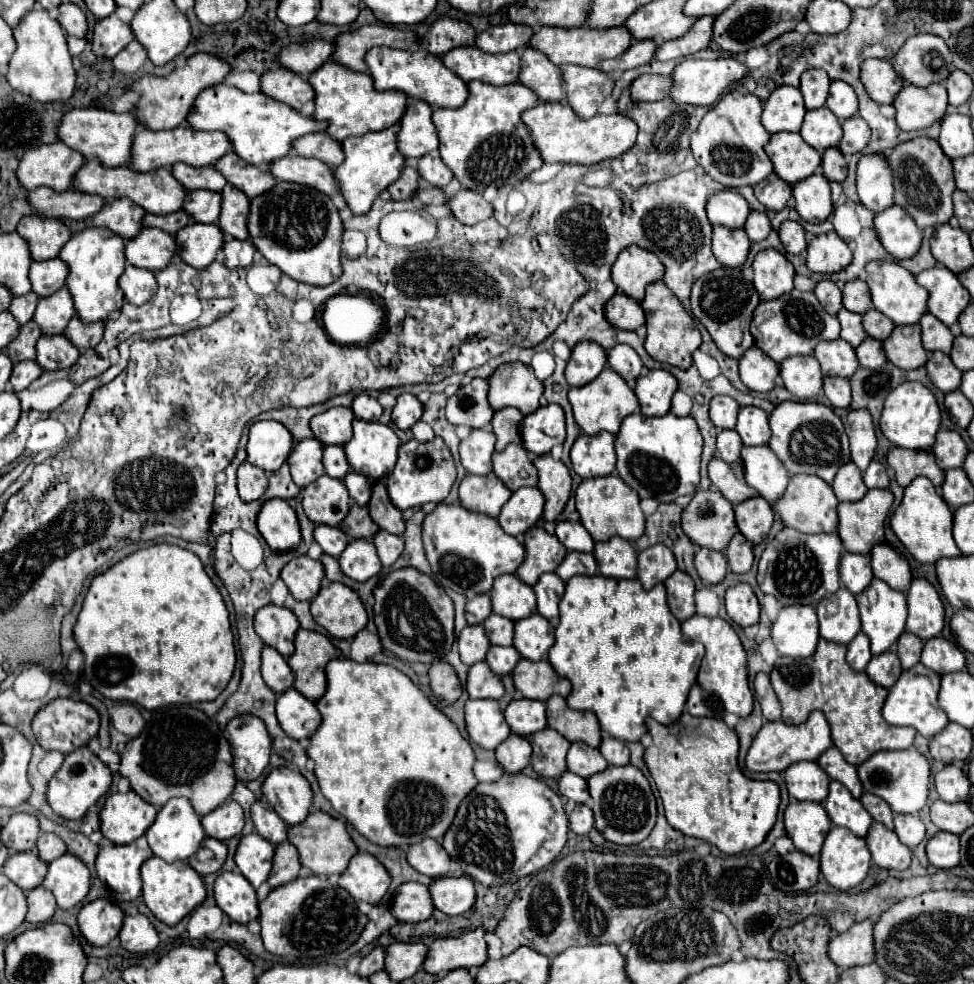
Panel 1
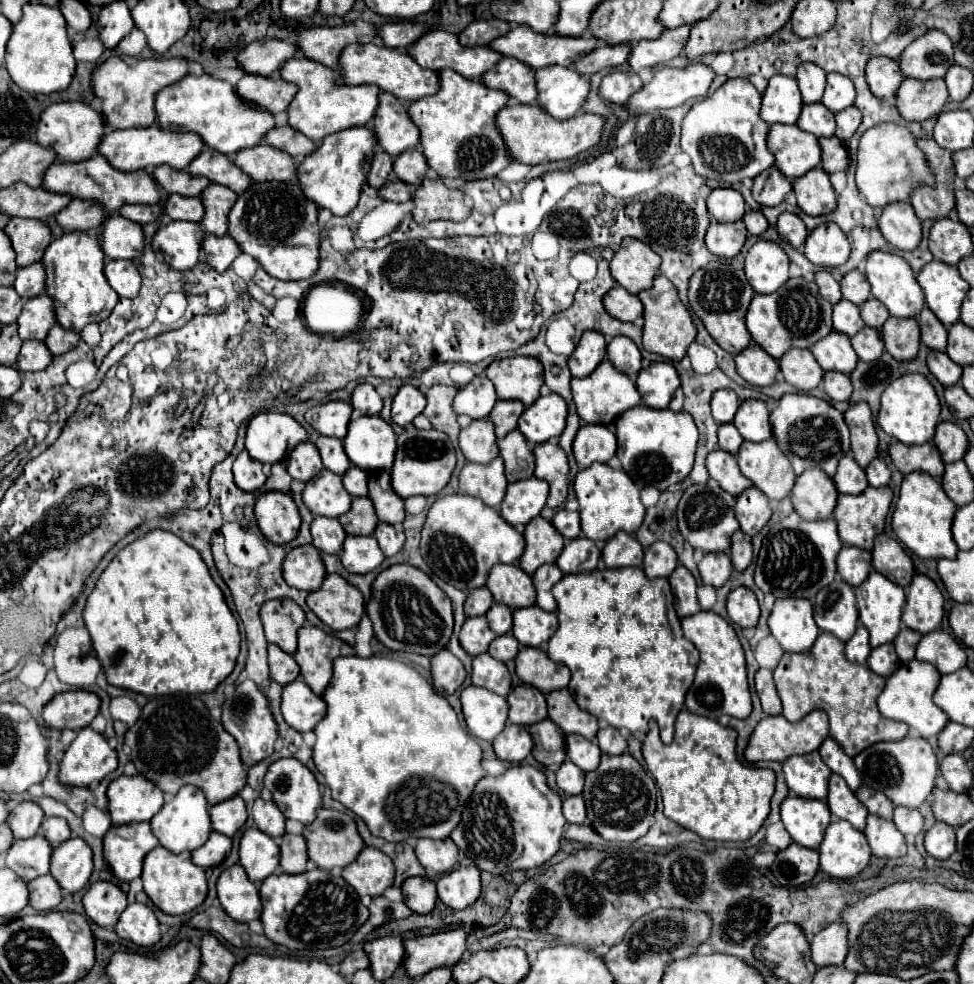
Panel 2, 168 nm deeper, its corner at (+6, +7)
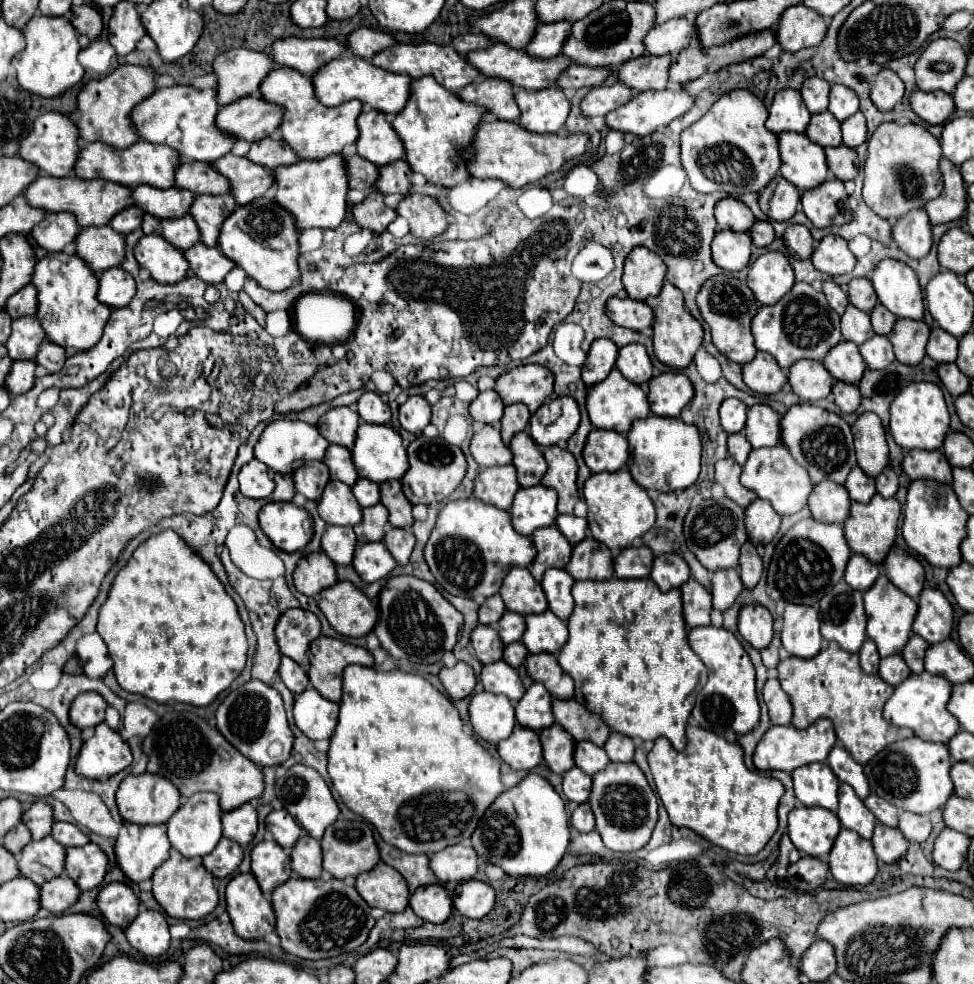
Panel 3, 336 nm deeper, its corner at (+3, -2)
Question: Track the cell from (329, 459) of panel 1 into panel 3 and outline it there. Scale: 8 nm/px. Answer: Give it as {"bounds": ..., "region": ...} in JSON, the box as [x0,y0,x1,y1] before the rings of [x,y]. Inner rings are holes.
{"bounds":[324,445,358,487],"region":[[[330,445],[326,449],[324,463],[330,469],[330,479],[338,479],[338,481],[342,481],[342,483],[346,483],[350,487],[356,483],[358,473],[356,473],[356,467],[352,463],[350,451],[346,447],[342,447],[342,445]]]}

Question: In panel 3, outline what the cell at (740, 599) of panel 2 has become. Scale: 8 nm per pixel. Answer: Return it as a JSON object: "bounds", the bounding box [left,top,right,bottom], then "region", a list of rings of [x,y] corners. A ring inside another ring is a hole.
{"bounds":[738,603,772,649],"region":[[[748,603],[738,613],[738,631],[754,647],[764,649],[772,639],[772,615],[760,603]]]}

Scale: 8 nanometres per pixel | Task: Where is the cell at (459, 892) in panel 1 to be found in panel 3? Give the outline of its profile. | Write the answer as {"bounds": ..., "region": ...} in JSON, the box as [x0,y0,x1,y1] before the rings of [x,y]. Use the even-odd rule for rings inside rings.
{"bounds":[454,879,494,919],"region":[[[468,879],[454,889],[454,909],[470,919],[482,919],[494,907],[494,889],[478,879]]]}

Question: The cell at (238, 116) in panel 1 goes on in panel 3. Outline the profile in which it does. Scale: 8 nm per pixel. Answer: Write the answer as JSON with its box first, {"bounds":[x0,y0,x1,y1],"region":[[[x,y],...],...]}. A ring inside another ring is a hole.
{"bounds":[132,85,238,163],"region":[[[174,85],[156,89],[144,103],[136,105],[132,113],[134,127],[140,137],[150,143],[160,143],[176,149],[182,161],[208,161],[214,163],[220,157],[228,155],[238,141],[230,133],[218,129],[216,113],[218,113],[218,93],[216,89],[196,89],[192,85]]]}

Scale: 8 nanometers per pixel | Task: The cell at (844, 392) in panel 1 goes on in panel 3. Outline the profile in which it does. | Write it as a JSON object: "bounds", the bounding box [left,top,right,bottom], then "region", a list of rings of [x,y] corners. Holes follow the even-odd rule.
{"bounds":[832,381,860,413],"region":[[[834,381],[832,397],[834,397],[834,403],[842,409],[842,413],[854,413],[860,405],[860,391],[852,383]]]}

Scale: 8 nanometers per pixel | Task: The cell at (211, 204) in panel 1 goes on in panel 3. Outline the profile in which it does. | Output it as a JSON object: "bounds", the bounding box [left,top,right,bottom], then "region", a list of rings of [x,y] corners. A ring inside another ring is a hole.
{"bounds":[162,215,200,251],"region":[[[192,215],[162,221],[162,235],[174,247],[184,251],[200,241],[200,231],[196,229],[196,221],[192,221]]]}

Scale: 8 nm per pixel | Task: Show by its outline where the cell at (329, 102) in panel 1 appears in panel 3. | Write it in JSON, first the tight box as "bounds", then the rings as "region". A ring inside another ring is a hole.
{"bounds":[260,67,362,159],"region":[[[276,67],[270,75],[262,81],[260,93],[266,101],[278,103],[286,107],[280,131],[282,139],[296,151],[300,159],[324,159],[332,153],[340,153],[346,145],[356,143],[356,117],[360,117],[362,107],[360,101],[348,101],[344,105],[328,109],[316,101],[312,91],[312,77],[300,75],[296,69]]]}

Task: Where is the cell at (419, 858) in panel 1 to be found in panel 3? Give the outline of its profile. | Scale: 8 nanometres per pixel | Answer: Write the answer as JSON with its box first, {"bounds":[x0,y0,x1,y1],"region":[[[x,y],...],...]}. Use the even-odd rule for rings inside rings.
{"bounds":[430,843,478,883],"region":[[[458,843],[438,853],[432,853],[430,865],[440,883],[460,883],[476,875],[478,855],[468,843]]]}

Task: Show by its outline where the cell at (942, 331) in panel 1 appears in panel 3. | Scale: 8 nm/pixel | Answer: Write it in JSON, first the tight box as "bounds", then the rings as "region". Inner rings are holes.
{"bounds":[926,327,958,363],"region":[[[934,327],[930,331],[930,341],[926,347],[928,357],[932,357],[936,363],[952,363],[956,361],[956,349],[958,349],[958,339],[946,333],[940,327]]]}

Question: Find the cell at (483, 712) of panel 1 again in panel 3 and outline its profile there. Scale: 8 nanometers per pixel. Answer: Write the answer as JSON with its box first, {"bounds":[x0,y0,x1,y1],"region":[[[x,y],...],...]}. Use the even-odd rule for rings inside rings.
{"bounds":[468,691,516,745],"region":[[[488,691],[472,695],[468,713],[474,733],[492,745],[510,737],[516,725],[514,707],[504,695],[496,695]]]}

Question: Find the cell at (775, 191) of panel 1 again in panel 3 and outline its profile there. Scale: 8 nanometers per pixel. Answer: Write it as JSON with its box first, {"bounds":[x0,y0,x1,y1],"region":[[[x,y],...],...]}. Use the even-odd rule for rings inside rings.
{"bounds":[758,175,800,221],"region":[[[776,175],[760,193],[758,205],[770,219],[788,221],[796,213],[798,201],[800,201],[800,191],[782,175]]]}

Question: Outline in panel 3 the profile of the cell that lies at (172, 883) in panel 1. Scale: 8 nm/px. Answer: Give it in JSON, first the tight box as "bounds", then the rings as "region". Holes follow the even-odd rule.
{"bounds":[152,849,218,919],"region":[[[170,849],[170,857],[156,867],[152,875],[152,893],[160,907],[174,919],[202,919],[218,905],[218,891],[212,883],[212,875],[204,869],[200,857],[186,859],[176,849]]]}

